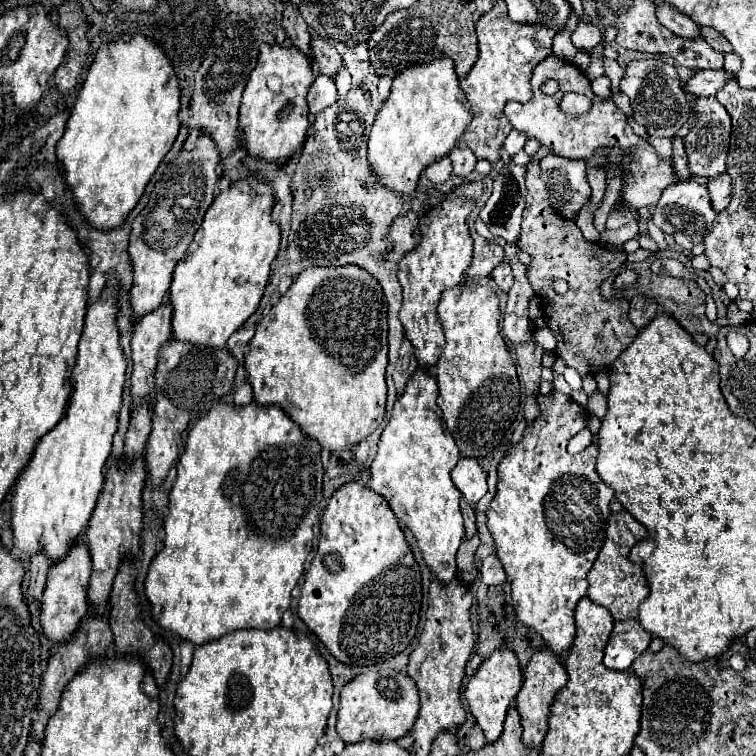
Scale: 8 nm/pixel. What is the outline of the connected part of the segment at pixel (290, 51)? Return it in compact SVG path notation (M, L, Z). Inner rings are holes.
M278 44L260 48L258 64L248 78L240 104L240 136L250 156L282 164L300 154L310 126L306 92L314 80L310 62L300 50Z

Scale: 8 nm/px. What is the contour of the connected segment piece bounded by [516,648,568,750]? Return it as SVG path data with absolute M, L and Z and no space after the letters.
M542 648L540 652L536 652L524 672L524 684L522 690L516 696L516 708L522 716L522 742L526 748L542 748L542 740L548 732L548 718L550 718L550 706L554 702L554 696L558 694L558 690L568 682L568 672L564 668L564 664L558 660L558 656L554 656L548 648Z

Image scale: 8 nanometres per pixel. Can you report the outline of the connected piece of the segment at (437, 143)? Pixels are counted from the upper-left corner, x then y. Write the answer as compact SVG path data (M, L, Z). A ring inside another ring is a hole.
M450 58L406 68L394 78L392 92L372 126L368 140L370 174L376 176L384 188L414 198L416 184L426 166L442 160L456 148L470 118L468 100L462 96Z

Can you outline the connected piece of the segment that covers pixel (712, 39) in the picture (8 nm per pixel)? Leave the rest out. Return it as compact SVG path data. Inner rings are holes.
M702 28L702 38L714 48L714 50L720 50L720 52L732 52L732 48L730 48L730 44L728 44L728 40L720 34L720 32L716 32L714 28Z

